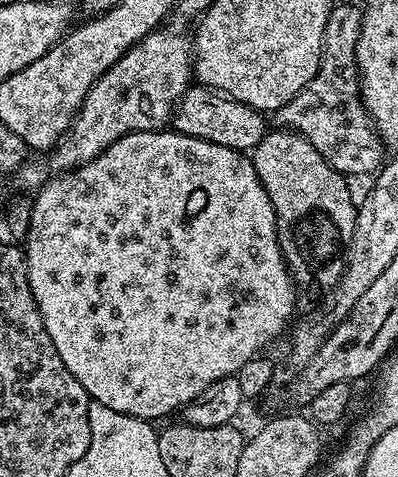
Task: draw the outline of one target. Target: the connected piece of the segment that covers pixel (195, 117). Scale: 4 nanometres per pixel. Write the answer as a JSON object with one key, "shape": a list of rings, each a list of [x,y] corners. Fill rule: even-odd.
{"shape":[[[191,85],[173,111],[171,127],[180,135],[190,135],[196,139],[211,141],[215,145],[223,145],[227,149],[249,153],[255,145],[259,145],[259,141],[263,141],[267,130],[265,119],[262,112],[243,105],[243,101],[235,101],[231,96],[213,91],[210,87]]]}

